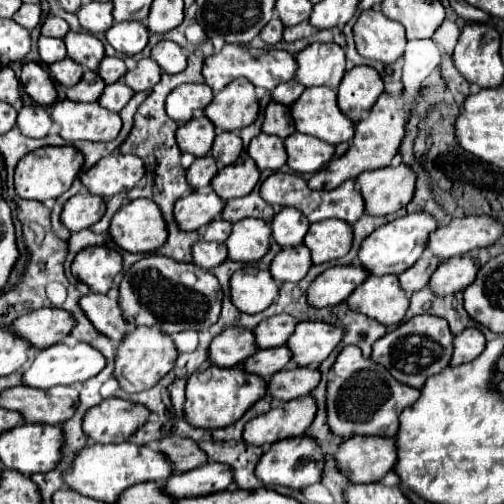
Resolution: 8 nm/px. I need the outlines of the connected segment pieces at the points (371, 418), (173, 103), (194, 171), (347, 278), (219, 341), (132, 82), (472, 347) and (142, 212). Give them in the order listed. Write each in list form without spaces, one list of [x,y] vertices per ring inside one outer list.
[[[344,346],[334,366],[334,380],[328,384],[328,424],[342,438],[350,436],[388,436],[398,432],[398,418],[404,408],[420,398],[420,390],[392,378],[392,374],[370,358],[364,358],[360,348]]]
[[[182,84],[166,98],[166,112],[176,122],[188,122],[194,112],[204,110],[214,100],[210,86],[206,84]]]
[[[206,154],[192,162],[192,166],[186,170],[186,178],[194,190],[200,190],[200,188],[210,186],[216,172],[218,172],[218,166],[216,166],[214,158],[210,158],[210,154]]]
[[[346,264],[346,266],[332,266],[324,270],[308,288],[308,300],[316,308],[334,306],[344,302],[366,278],[370,276],[368,270],[362,266]]]
[[[232,326],[226,328],[222,334],[218,334],[210,344],[210,362],[230,368],[254,354],[258,350],[254,332],[244,326]]]
[[[144,58],[136,64],[136,68],[128,70],[124,74],[124,82],[134,90],[134,92],[142,92],[142,90],[150,90],[160,82],[162,70],[160,66],[152,60],[152,58]]]
[[[466,328],[462,334],[454,338],[454,342],[456,342],[456,348],[454,348],[450,366],[458,366],[474,360],[478,354],[482,354],[486,346],[486,338],[478,328]]]
[[[138,198],[138,200],[124,204],[114,214],[112,224],[110,224],[110,236],[114,244],[128,252],[140,252],[140,254],[156,252],[158,246],[166,242],[166,234],[168,230],[166,230],[166,220],[162,218],[162,210],[158,210],[158,206],[154,206],[154,202],[150,202],[148,198]]]

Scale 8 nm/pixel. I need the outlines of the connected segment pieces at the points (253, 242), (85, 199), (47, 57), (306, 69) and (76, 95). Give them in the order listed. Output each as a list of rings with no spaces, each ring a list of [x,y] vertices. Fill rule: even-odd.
[[[258,218],[236,222],[226,240],[228,258],[236,262],[258,262],[270,250],[270,224]]]
[[[82,190],[66,202],[62,210],[62,222],[70,232],[78,232],[96,224],[104,214],[106,214],[106,202],[100,196]]]
[[[40,36],[40,40],[38,40],[38,50],[40,50],[40,58],[42,58],[44,64],[60,62],[62,58],[66,58],[66,48],[64,48],[64,42],[62,42],[60,38]]]
[[[314,42],[296,54],[296,80],[304,86],[338,88],[346,72],[346,54],[334,42]]]
[[[86,70],[82,80],[66,90],[68,100],[72,102],[96,102],[104,90],[106,82],[102,82],[102,78],[98,78],[98,74],[94,74],[94,70]]]

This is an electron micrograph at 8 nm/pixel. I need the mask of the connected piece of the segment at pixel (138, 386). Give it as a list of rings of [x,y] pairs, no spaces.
[[[138,326],[132,332],[126,334],[122,344],[116,352],[116,370],[114,376],[118,378],[122,390],[126,392],[142,392],[154,386],[160,378],[164,378],[178,358],[178,350],[174,340],[168,334],[162,334],[162,330],[154,330],[154,326]]]

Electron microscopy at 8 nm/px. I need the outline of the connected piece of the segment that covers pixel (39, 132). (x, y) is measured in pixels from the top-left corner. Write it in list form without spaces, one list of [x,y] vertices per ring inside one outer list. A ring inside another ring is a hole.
[[[26,104],[18,112],[18,128],[28,138],[44,138],[50,126],[52,126],[52,118],[44,106]]]

